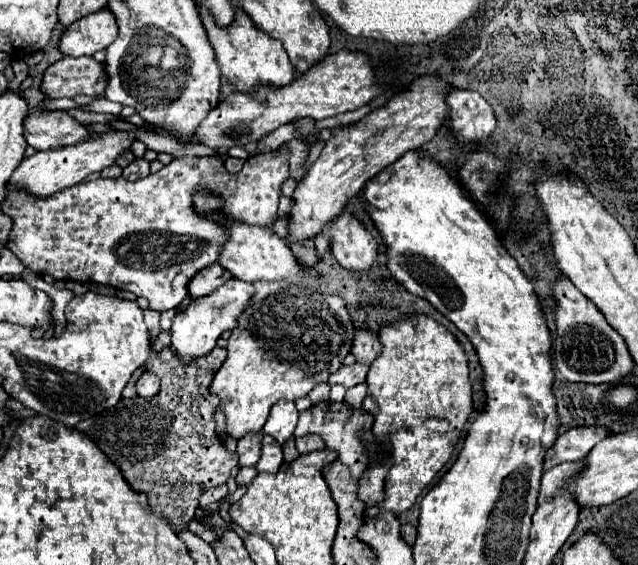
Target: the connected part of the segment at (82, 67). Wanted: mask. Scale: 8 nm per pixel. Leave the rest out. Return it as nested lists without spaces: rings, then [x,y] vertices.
[[[61,58],[45,70],[41,92],[47,98],[73,98],[77,94],[101,96],[105,90],[105,68],[93,58]]]

